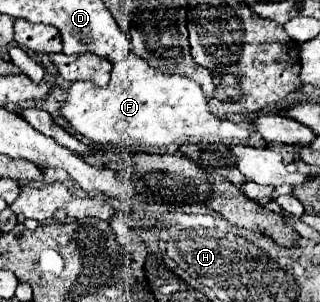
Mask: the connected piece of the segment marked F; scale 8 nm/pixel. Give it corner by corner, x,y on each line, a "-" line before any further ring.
130,51
120,63
114,63
112,79
108,87
96,87
88,81
76,81
68,89
66,101
60,105
60,115
72,125
76,133
90,139
96,145
102,147
130,147
130,145
146,145
164,149
172,143
186,143
192,139
192,143
198,143
202,139
214,139
214,141
242,141
250,137
250,131
236,125
228,119
218,119
208,111
208,101
198,87
188,77
176,75
176,73
162,73
148,63
144,63
142,57
138,57
134,51

